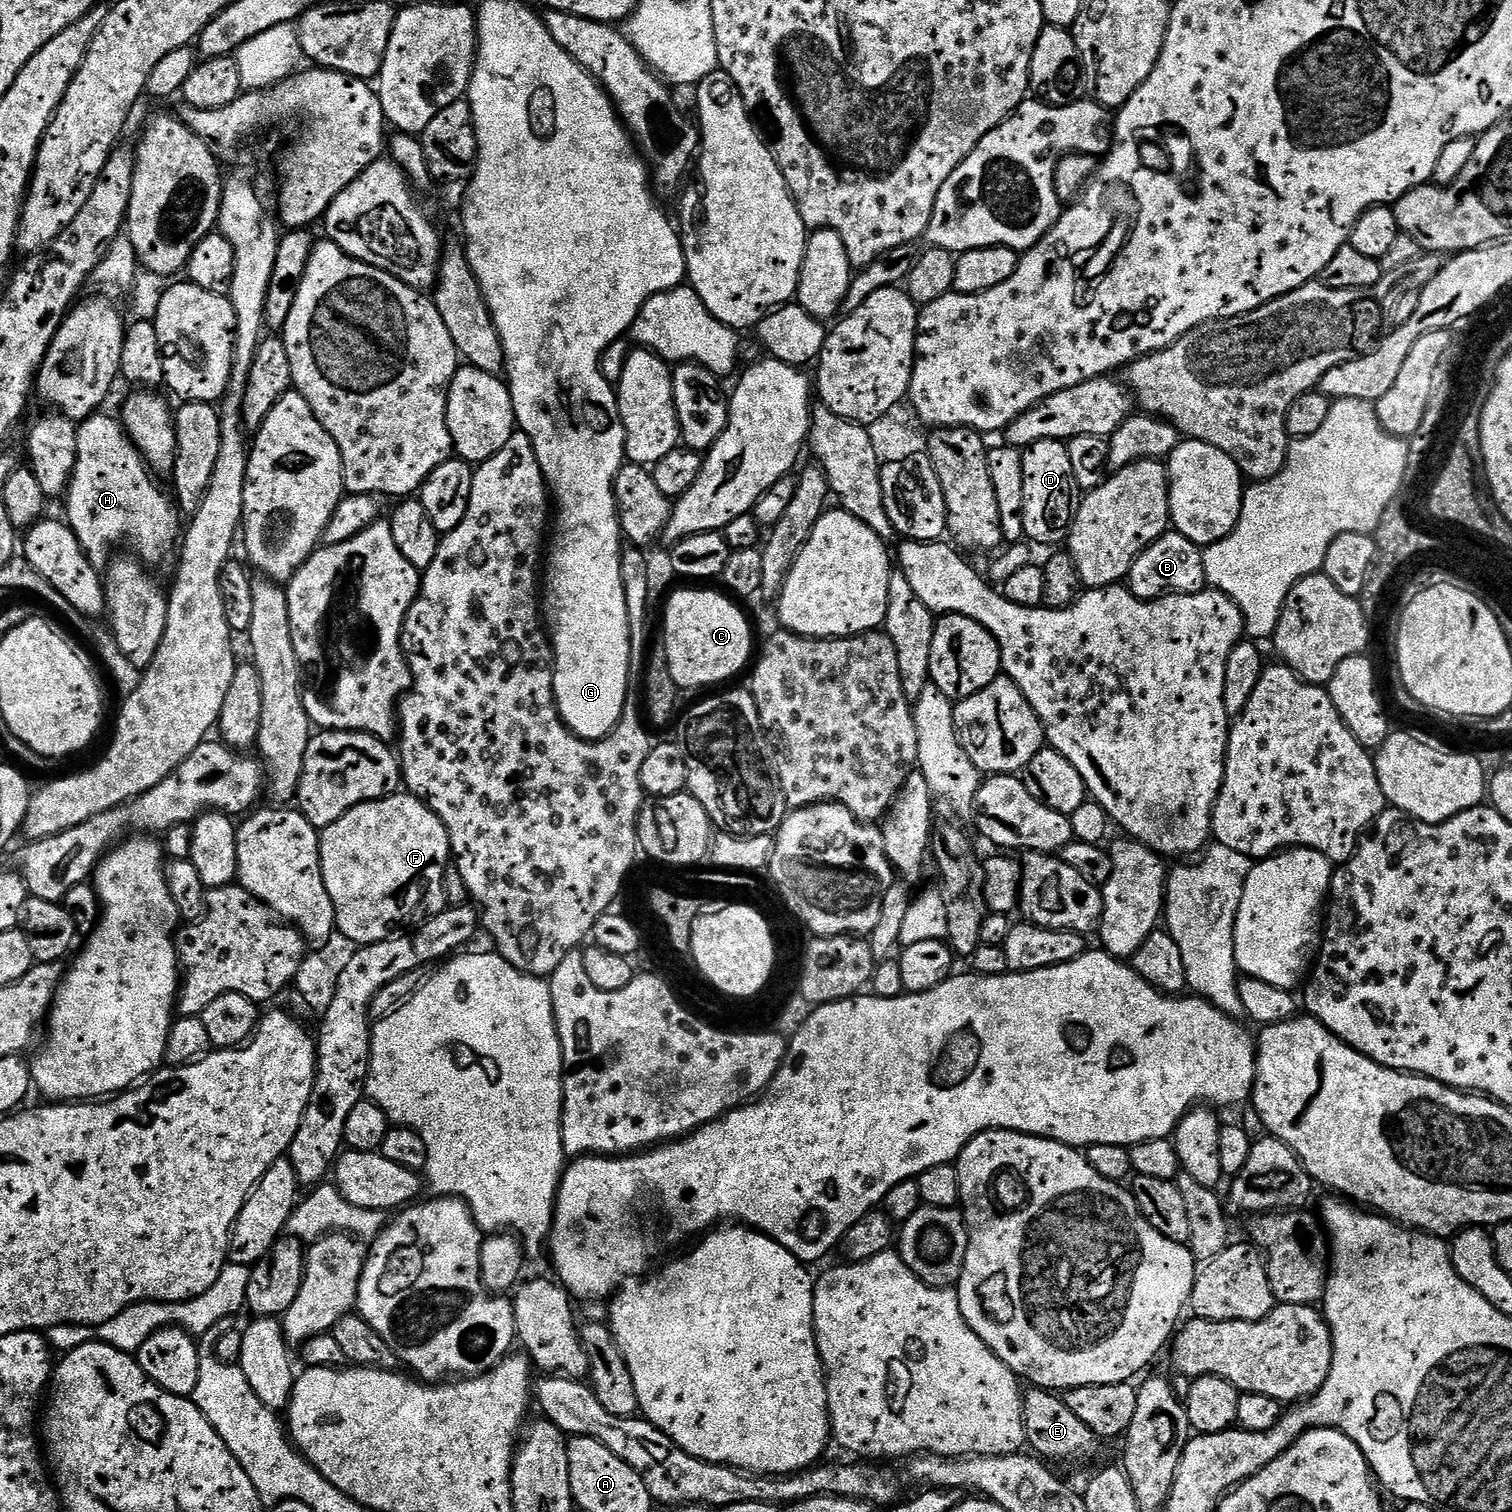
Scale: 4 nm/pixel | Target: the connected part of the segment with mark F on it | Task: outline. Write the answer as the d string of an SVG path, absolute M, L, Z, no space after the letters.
M397 794L394 796L383 796L381 800L371 800L365 804L359 804L351 808L338 822L326 826L320 832L320 861L322 862L322 878L326 882L326 890L330 894L330 902L334 902L334 914L336 915L336 926L339 935L344 935L346 939L353 940L353 945L376 944L380 940L387 940L393 935L392 928L407 922L411 916L416 916L419 912L423 914L435 914L446 907L444 899L444 876L450 867L453 859L452 847L450 846L450 834L446 826L442 826L442 818L434 814L428 805L418 797L411 794Z

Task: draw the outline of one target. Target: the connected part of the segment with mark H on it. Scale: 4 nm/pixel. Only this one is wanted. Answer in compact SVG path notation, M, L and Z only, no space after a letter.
M93 414L79 421L76 430L78 454L74 462L72 477L68 483L64 508L68 511L66 523L78 538L88 561L98 570L107 569L119 544L125 544L129 553L135 554L145 565L160 564L168 555L177 551L182 540L182 513L167 491L156 485L153 475L136 445L125 432L123 424L115 415Z

